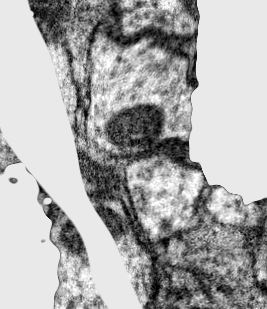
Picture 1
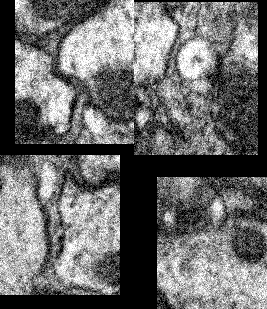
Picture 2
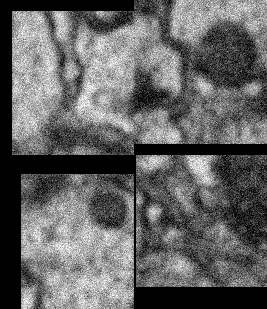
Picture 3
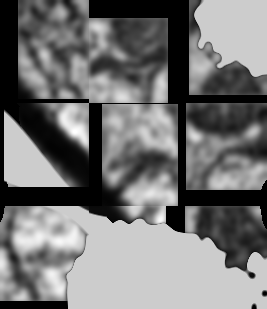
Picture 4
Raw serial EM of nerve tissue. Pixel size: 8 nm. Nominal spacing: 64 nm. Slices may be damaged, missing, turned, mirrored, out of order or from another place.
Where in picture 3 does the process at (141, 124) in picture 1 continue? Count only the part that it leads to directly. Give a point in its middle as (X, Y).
(128, 75)

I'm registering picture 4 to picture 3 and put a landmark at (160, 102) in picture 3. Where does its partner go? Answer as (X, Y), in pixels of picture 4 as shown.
(158, 167)

